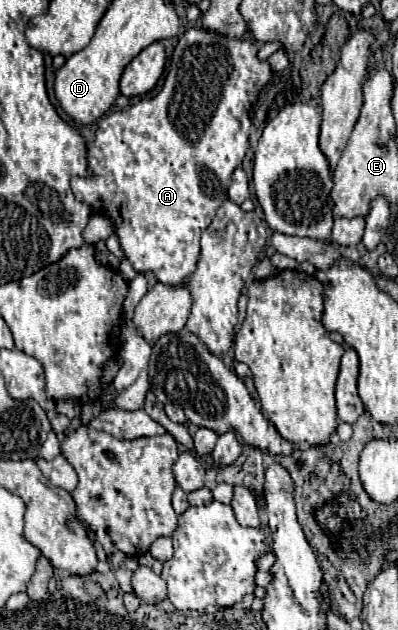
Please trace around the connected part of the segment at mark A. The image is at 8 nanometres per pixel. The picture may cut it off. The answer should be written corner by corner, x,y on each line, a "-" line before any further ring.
188,28
172,54
170,60
170,70
164,78
164,84
160,88
160,92
152,98
144,98
138,104
120,110
120,112
112,112
108,116
104,116
98,122
98,130
96,130
96,138
92,142
92,146
88,146
86,152
86,160
88,160
88,172
92,174
90,178
78,178
74,176
70,180
72,192
76,196
78,202
90,206
92,214
104,214
106,218
112,220
114,224
114,232
120,240
120,246
126,254
126,258
134,264
136,272
154,272
158,282
164,284
184,284
186,278
194,272
196,264
198,264
198,256
200,256
200,234
210,226
212,218
216,216
216,210
220,208
220,204
228,198
228,186
232,180
232,172
236,170
236,166
241,165
250,144
248,144
248,132
250,132
250,114
248,108
252,104
252,100
258,96
258,92
262,90
262,86
270,80
272,70
268,62
260,62
256,58
258,46
252,40
236,40
236,38
228,38
228,36
220,36
216,32
208,32
204,28

